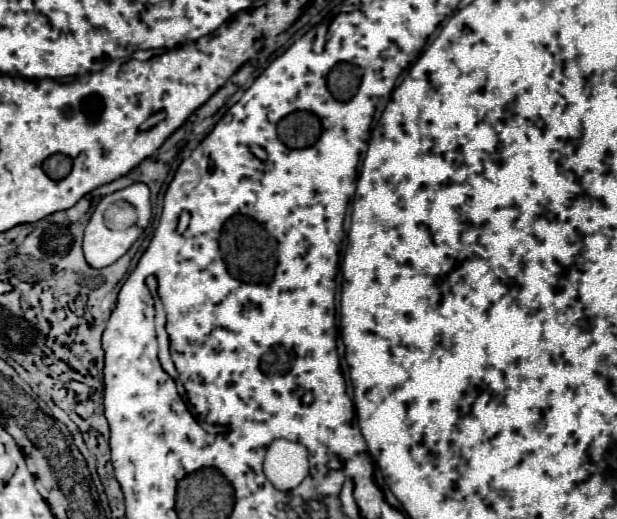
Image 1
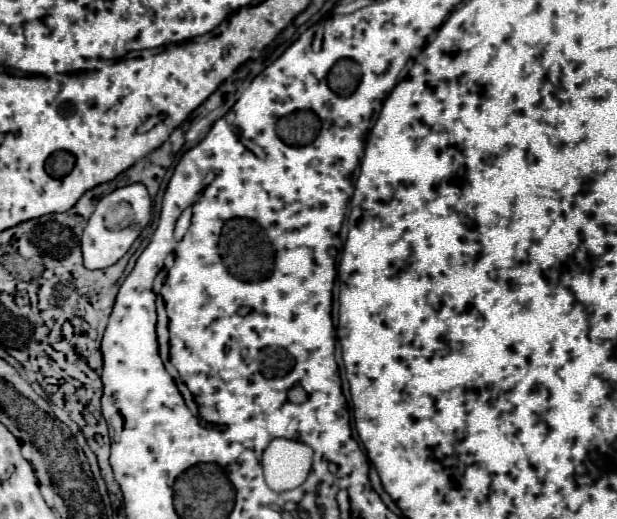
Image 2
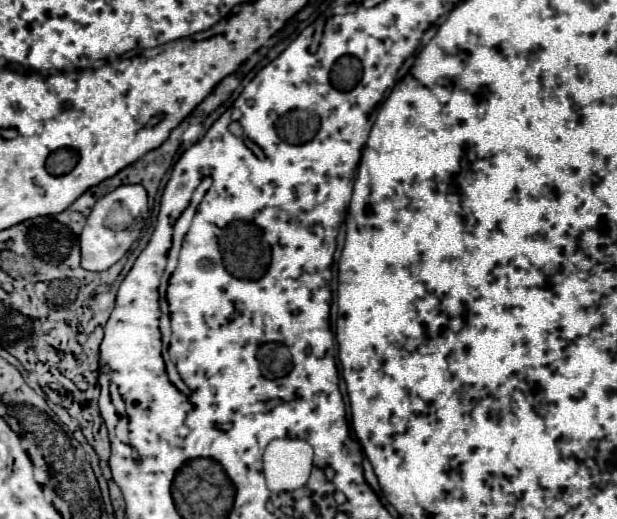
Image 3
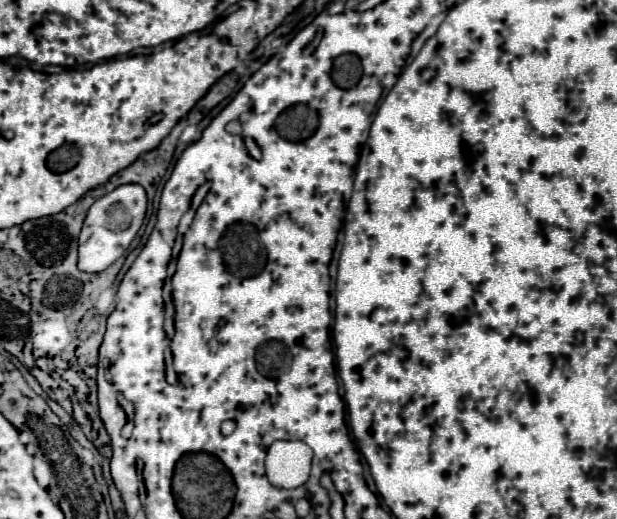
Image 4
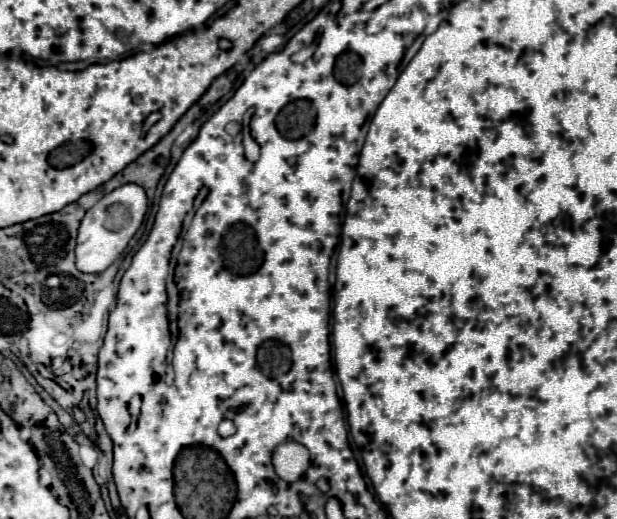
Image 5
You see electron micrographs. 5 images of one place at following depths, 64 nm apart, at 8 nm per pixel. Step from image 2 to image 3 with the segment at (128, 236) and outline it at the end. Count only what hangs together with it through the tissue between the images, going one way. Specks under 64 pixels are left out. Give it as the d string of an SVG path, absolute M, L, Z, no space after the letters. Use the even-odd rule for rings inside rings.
M126 184L118 186L114 192L102 196L90 216L88 222L80 234L80 246L82 246L82 268L100 272L108 270L112 264L116 264L132 246L132 242L138 238L144 220L148 218L148 196L144 186L140 184Z

